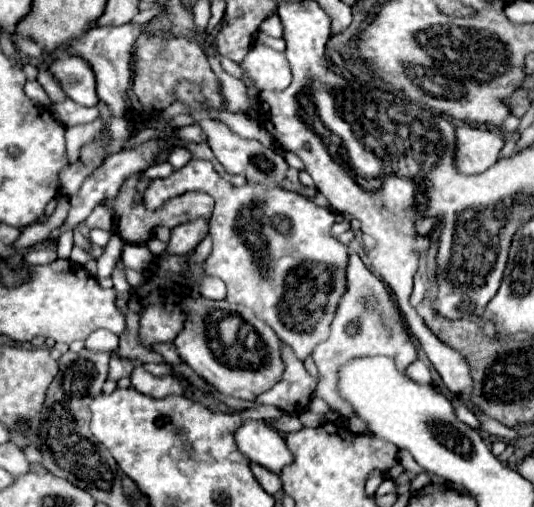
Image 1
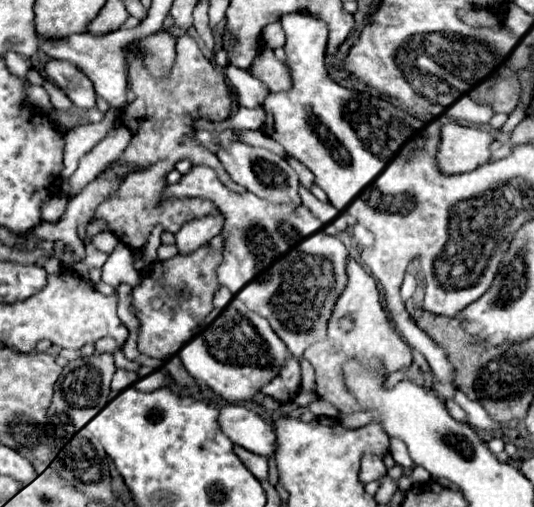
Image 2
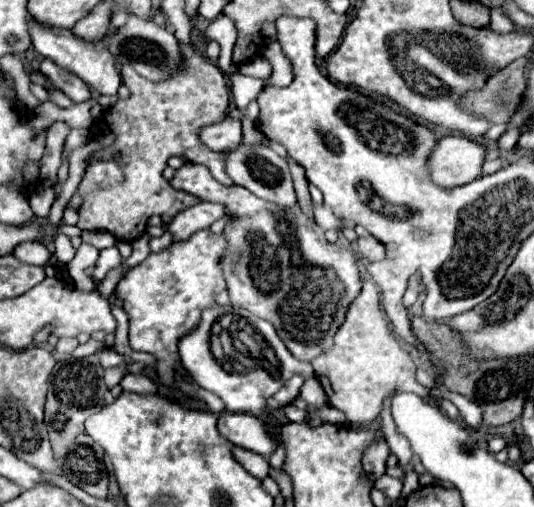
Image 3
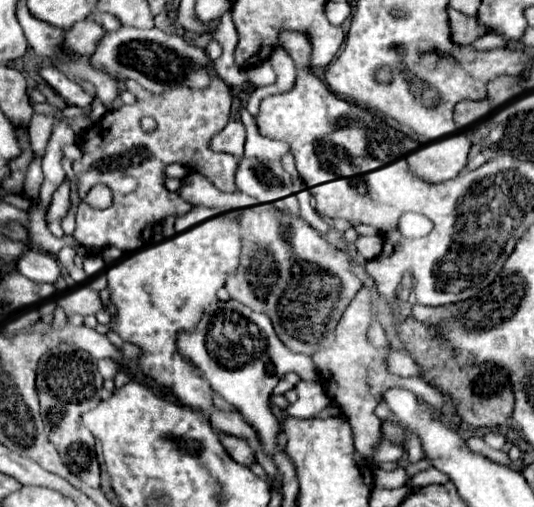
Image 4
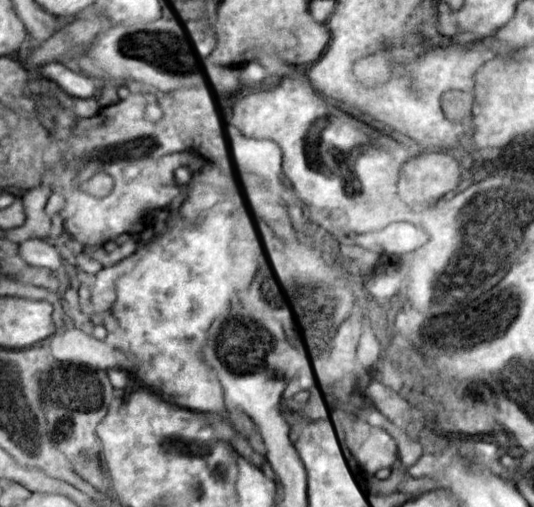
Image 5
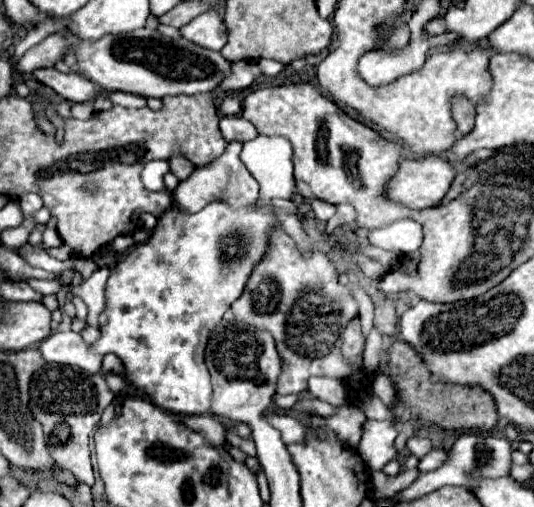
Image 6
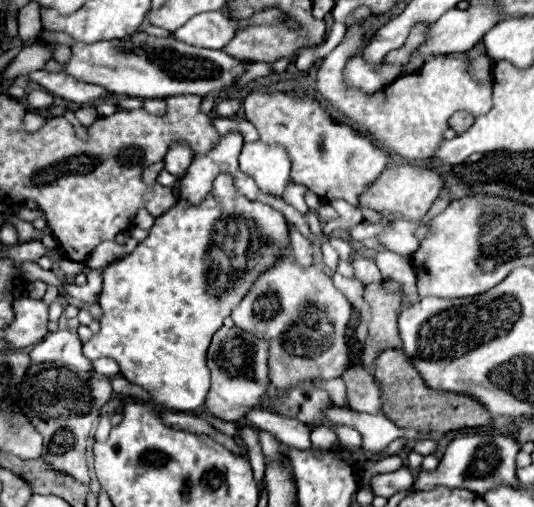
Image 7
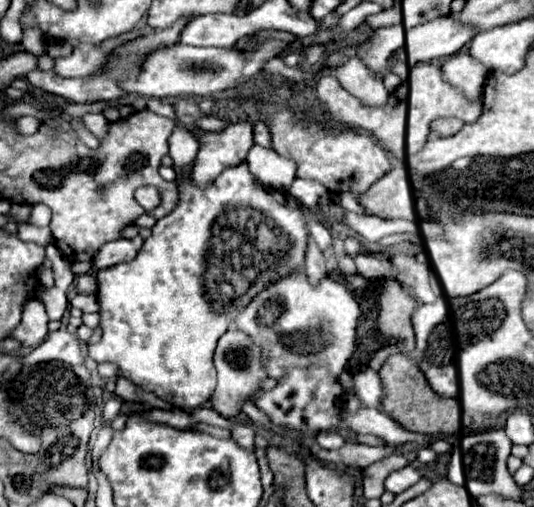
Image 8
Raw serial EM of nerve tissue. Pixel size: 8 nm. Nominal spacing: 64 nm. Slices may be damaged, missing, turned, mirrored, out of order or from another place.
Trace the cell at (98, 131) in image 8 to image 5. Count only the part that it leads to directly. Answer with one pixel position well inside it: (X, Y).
(83, 108)

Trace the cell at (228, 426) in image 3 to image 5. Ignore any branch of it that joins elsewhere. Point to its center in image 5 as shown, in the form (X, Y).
(182, 281)

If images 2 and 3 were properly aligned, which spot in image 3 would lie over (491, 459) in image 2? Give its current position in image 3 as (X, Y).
(492, 460)

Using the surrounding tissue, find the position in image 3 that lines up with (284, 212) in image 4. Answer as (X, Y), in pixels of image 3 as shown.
(287, 218)

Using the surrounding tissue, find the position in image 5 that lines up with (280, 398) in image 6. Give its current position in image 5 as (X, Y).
(288, 394)

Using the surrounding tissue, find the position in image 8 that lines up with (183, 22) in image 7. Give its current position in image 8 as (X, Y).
(187, 21)

